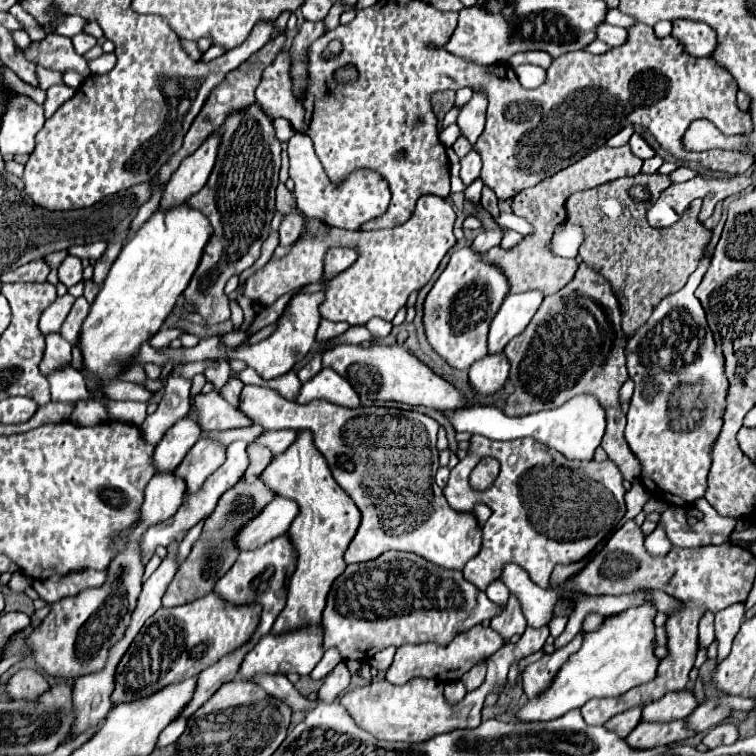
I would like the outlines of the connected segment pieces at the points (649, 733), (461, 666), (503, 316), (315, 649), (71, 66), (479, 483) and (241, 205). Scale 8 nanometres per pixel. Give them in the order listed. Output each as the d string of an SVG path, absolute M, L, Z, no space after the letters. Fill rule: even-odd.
M674 720L674 722L668 722L668 724L640 722L626 736L626 742L636 750L650 750L654 746L666 746L666 744L672 744L672 742L680 742L688 736L694 736L694 732L686 728L684 720Z
M474 626L466 632L460 632L448 646L440 646L434 642L426 642L426 644L406 644L400 646L392 666L386 672L386 680L390 684L406 684L410 678L414 676L424 676L424 678L434 678L440 682L450 682L450 680L460 680L464 672L468 672L474 664L478 664L480 660L492 656L496 650L500 650L504 644L502 636L498 632L494 632L492 628L484 628L484 626Z
M536 290L506 296L506 300L502 302L502 308L498 310L498 314L490 324L488 354L502 352L514 336L524 332L530 318L536 314L538 306L542 304L542 298L544 296Z
M302 628L282 636L262 636L262 640L246 654L238 668L238 676L242 680L252 680L258 674L290 674L290 672L312 672L312 668L320 662L322 650L322 628Z
M48 30L44 40L30 42L30 48L22 50L22 54L26 54L30 62L50 70L58 70L58 72L74 70L84 76L90 74L88 62L84 60L84 56L78 56L74 52L72 40L54 30Z
M482 460L478 462L478 466L472 470L470 474L470 486L474 490L486 490L490 488L490 484L496 480L496 478L488 478L490 474L490 466L488 466L488 460Z
M258 102L242 110L232 110L222 124L214 170L206 186L188 200L188 206L202 210L214 228L202 252L198 270L182 294L184 302L194 306L202 316L204 326L212 326L230 318L224 286L230 276L242 274L260 256L260 246L268 238L270 220L274 218L274 190L278 186L278 170L280 140L274 136L274 120L270 120L270 116L258 108Z

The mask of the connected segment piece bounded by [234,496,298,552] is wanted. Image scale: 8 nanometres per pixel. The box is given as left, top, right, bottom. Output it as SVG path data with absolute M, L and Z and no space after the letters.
M276 496L270 504L266 504L266 508L262 508L262 512L258 512L258 516L254 516L254 520L250 520L250 524L244 524L234 534L234 546L238 548L238 552L264 546L266 542L282 536L296 514L296 502Z

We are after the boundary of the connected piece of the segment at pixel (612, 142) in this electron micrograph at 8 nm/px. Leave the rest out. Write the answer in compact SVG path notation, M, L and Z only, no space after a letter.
M626 126L626 128L620 130L614 138L610 138L606 144L608 144L608 146L622 146L622 144L628 144L632 132L634 132L634 128L632 128L632 126Z

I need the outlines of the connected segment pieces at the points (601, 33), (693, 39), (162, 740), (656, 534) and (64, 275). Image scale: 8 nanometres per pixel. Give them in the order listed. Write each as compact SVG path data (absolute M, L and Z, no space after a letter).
M602 22L598 26L598 40L606 42L608 46L620 46L626 42L626 28L618 28Z
M674 20L672 36L684 46L690 56L710 56L716 48L716 32L704 22Z
M186 720L172 722L172 724L162 732L162 736L158 736L156 748L164 748L164 746L168 746L168 744L174 744L174 742L178 740L178 736L184 732L184 728L186 728Z
M658 526L650 536L646 536L644 546L646 546L646 550L652 556L664 556L672 548L672 544L670 544L670 540L668 540L668 536L666 536L666 532L664 532L662 526Z
M68 256L60 268L58 268L58 280L64 282L68 288L74 286L76 282L82 280L82 264L80 264L80 258L76 256Z

